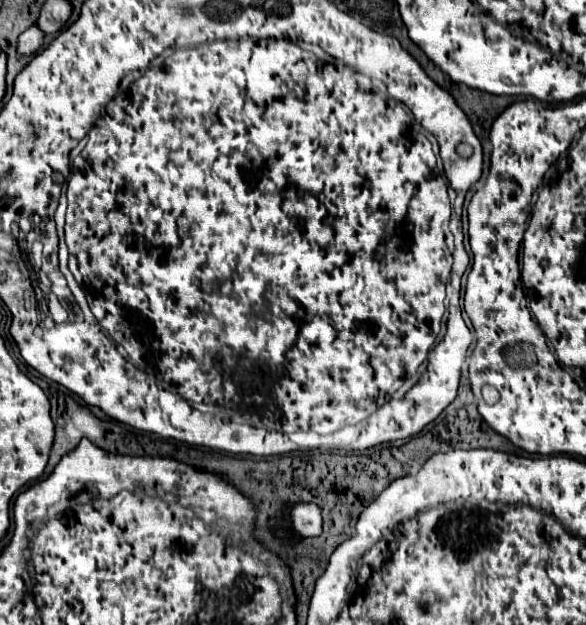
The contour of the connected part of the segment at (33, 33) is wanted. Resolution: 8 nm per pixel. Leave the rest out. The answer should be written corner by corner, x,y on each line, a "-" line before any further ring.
31,25
21,37
19,37
19,53
21,55
33,55
43,47
45,31
41,31
39,25

